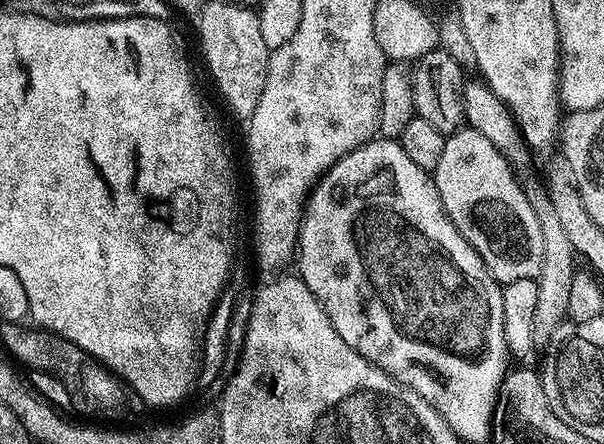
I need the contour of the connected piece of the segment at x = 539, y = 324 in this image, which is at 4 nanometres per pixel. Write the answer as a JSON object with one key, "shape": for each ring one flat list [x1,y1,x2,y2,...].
{"shape":[[480,80,465,81,464,83,464,121,467,129,478,132,498,148,498,152,508,161,512,173,516,175,530,208,534,208,534,216,538,220,538,229,542,231,542,268,535,278,536,297,532,299,532,328,530,342,533,347,547,347,557,326,565,325,568,316,568,303,570,301,570,288,574,276,578,273,578,255,571,246,569,237,565,235,557,213,551,200,548,198,548,189,544,179,538,173,537,167,532,167,532,154,528,142,525,141,518,125,517,115,509,110,508,106,498,95]]}

